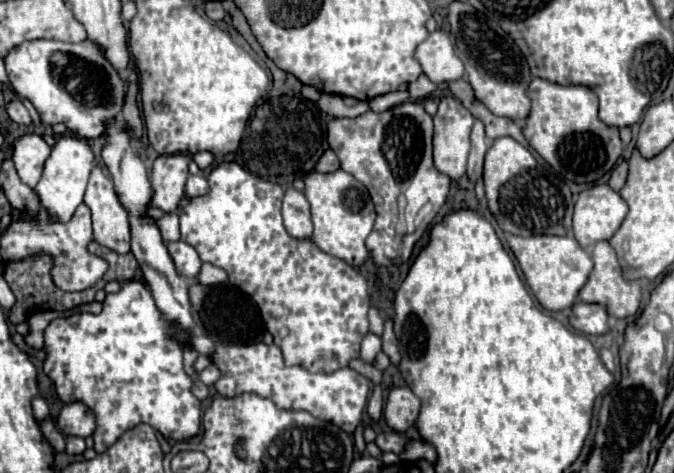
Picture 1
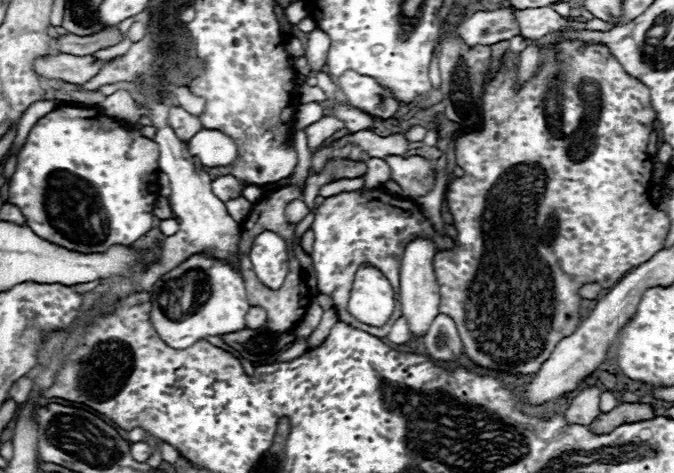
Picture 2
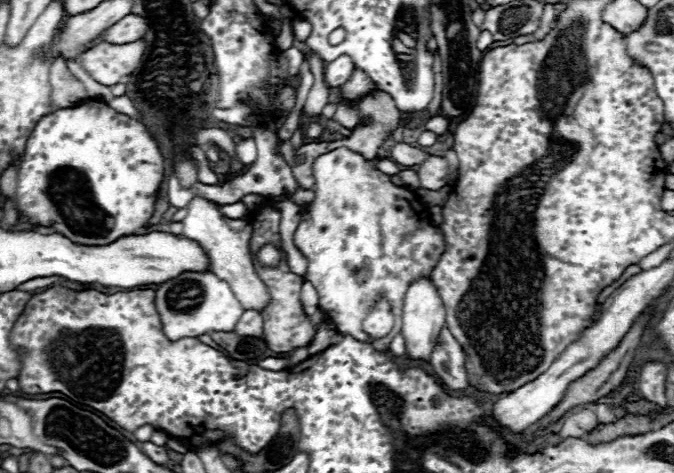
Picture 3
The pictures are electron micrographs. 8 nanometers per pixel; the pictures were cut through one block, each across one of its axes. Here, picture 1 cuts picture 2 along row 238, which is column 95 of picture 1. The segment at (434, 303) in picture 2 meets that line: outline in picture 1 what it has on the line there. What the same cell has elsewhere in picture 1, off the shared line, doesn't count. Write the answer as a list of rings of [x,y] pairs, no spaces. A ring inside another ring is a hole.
[[[72,402],[66,404],[58,416],[58,428],[64,436],[92,436],[94,428],[96,428],[96,416],[92,412],[92,408],[88,408],[86,404],[80,402]]]

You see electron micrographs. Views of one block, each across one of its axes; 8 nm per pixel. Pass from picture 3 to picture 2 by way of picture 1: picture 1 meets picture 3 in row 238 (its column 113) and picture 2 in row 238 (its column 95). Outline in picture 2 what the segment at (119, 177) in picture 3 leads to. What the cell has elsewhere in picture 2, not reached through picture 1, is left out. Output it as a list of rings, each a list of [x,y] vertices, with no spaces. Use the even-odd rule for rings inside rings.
[[[58,106],[56,110],[52,110],[50,114],[42,116],[30,130],[28,138],[26,138],[26,144],[22,146],[20,154],[18,154],[18,164],[16,164],[16,170],[12,174],[12,180],[10,180],[10,186],[8,186],[8,202],[10,204],[16,204],[22,212],[24,212],[24,218],[28,220],[28,228],[32,228],[40,238],[56,244],[56,246],[62,246],[66,250],[72,250],[72,252],[80,252],[80,254],[102,254],[106,252],[110,246],[114,244],[122,244],[122,246],[130,246],[132,242],[136,242],[140,236],[144,236],[150,228],[152,228],[152,210],[154,210],[154,204],[160,196],[160,186],[158,186],[158,148],[156,148],[156,142],[152,142],[150,138],[144,138],[140,132],[124,126],[122,122],[114,120],[114,118],[108,118],[100,108],[76,108],[76,106]]]

